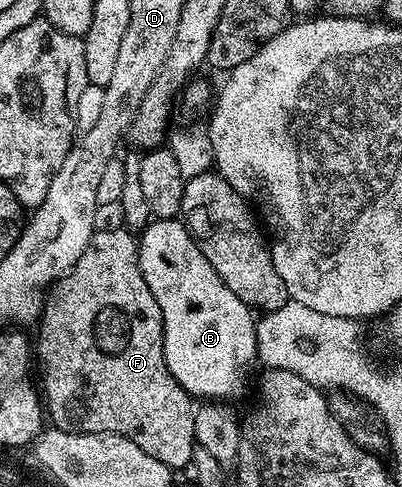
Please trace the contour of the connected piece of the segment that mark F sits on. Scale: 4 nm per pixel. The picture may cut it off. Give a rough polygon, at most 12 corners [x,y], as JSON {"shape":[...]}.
{"shape":[[127,229],[51,288],[34,351],[57,431],[167,467],[196,448]]}

